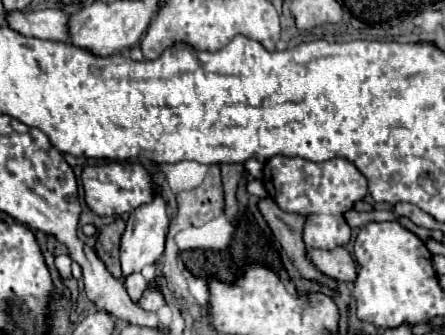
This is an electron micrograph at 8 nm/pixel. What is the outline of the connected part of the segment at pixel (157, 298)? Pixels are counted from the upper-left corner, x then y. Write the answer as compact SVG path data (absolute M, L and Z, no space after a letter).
M148 285L138 305L142 305L146 311L158 311L164 303L166 303L166 301L164 301L162 291L160 291L156 285Z

